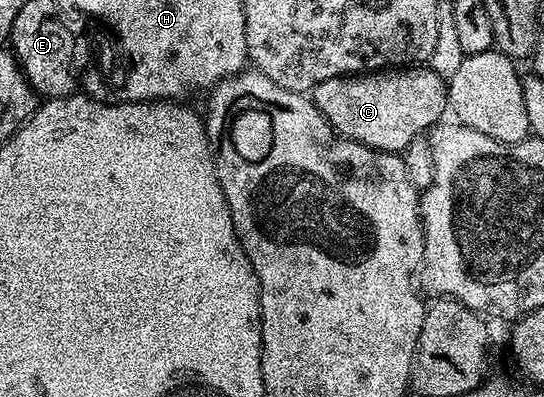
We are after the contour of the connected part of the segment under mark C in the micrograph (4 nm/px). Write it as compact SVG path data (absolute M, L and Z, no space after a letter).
M400 67L395 71L369 71L363 75L326 79L312 88L310 99L341 137L372 149L399 154L410 142L427 134L443 118L440 116L448 109L448 87L445 78L439 77L431 67Z

